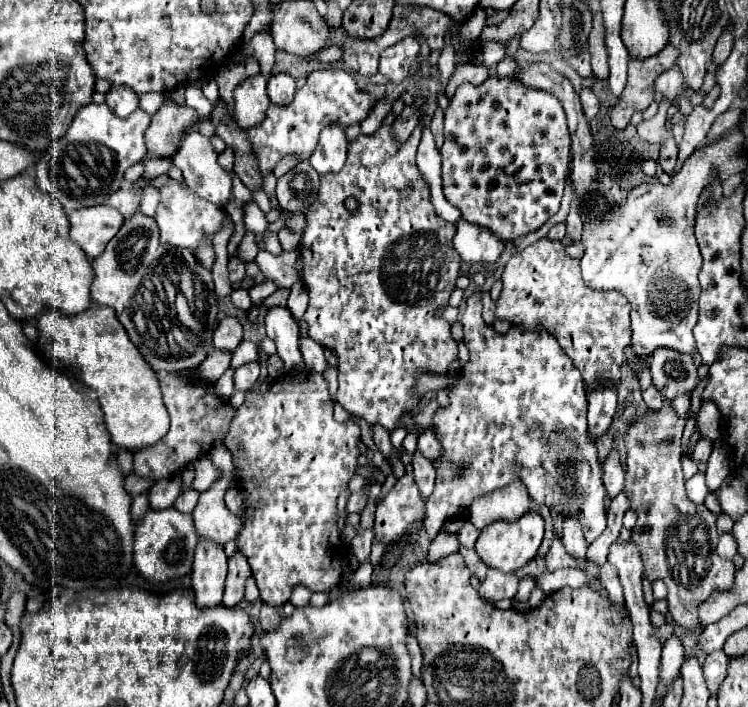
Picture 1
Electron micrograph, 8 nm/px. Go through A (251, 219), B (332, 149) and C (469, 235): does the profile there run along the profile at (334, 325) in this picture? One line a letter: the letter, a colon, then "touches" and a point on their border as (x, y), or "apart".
A: apart
B: touches (343, 164)
C: touches (453, 245)

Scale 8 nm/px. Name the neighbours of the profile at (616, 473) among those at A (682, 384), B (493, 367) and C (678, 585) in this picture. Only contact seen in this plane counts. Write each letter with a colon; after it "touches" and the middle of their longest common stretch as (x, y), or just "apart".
A: apart
B: touches (602, 481)
C: touches (624, 478)

